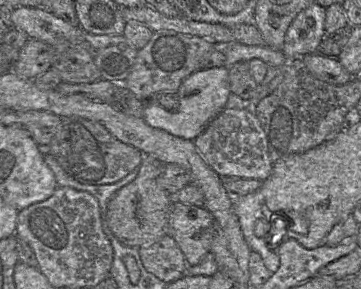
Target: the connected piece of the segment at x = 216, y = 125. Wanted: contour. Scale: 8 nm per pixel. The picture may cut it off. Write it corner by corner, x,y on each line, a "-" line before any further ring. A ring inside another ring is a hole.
225,108
193,140
205,162
220,177
234,176
264,181
272,170
266,134
248,109

